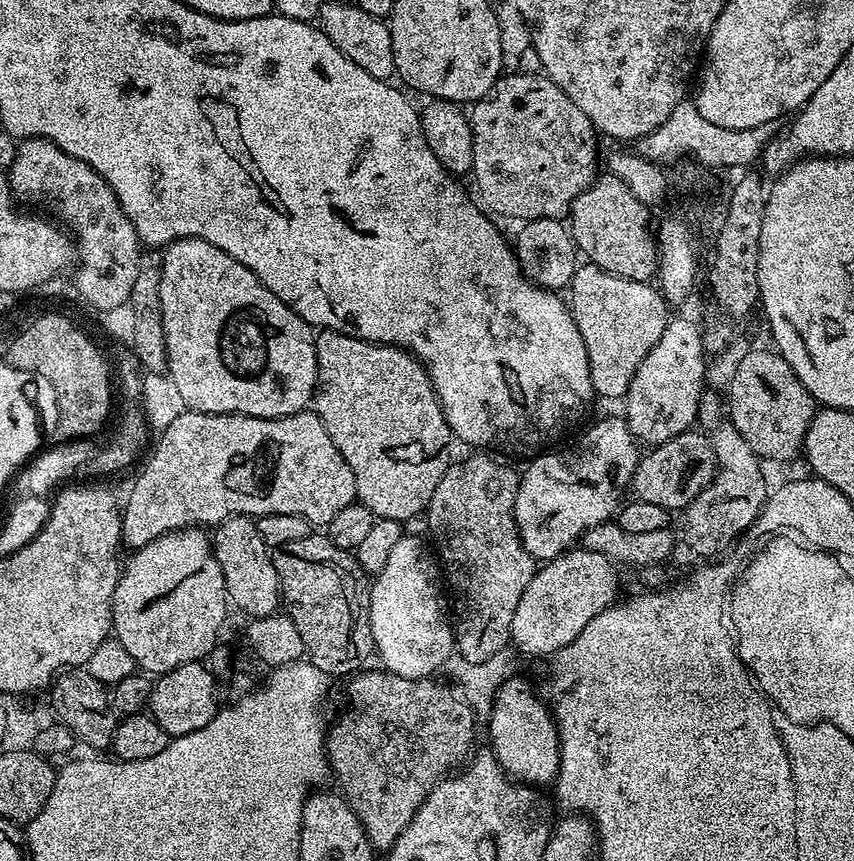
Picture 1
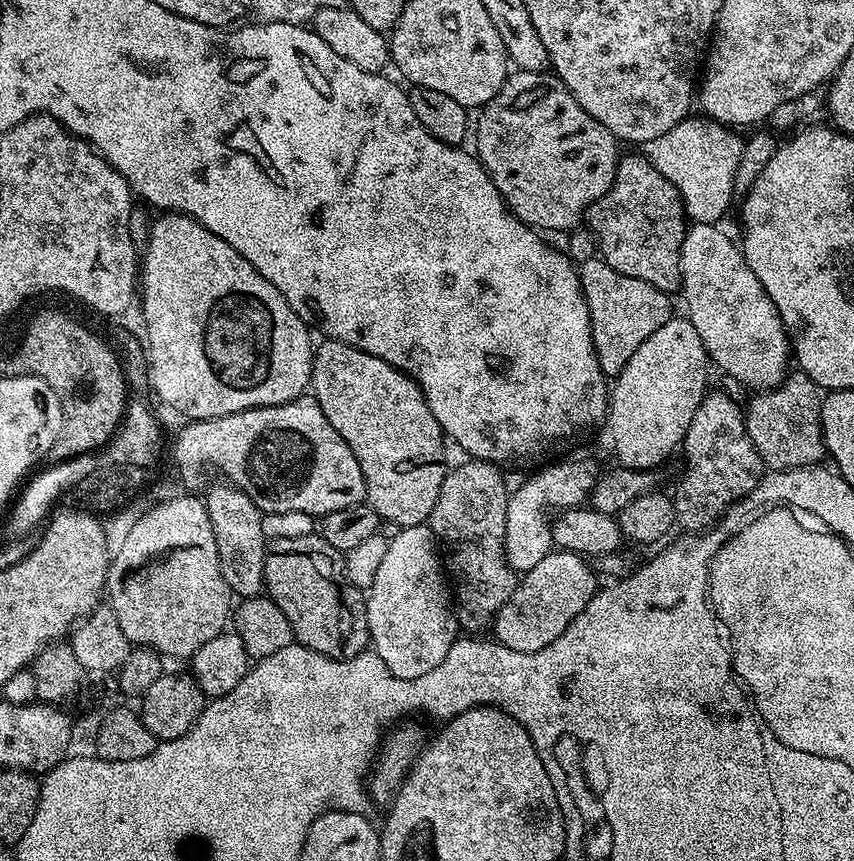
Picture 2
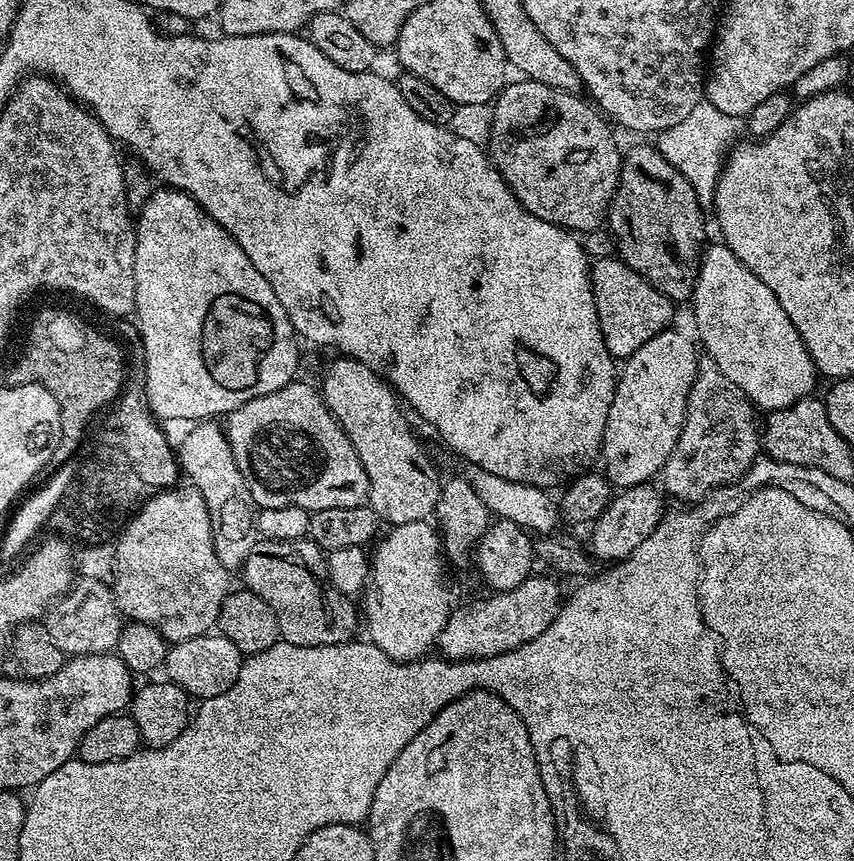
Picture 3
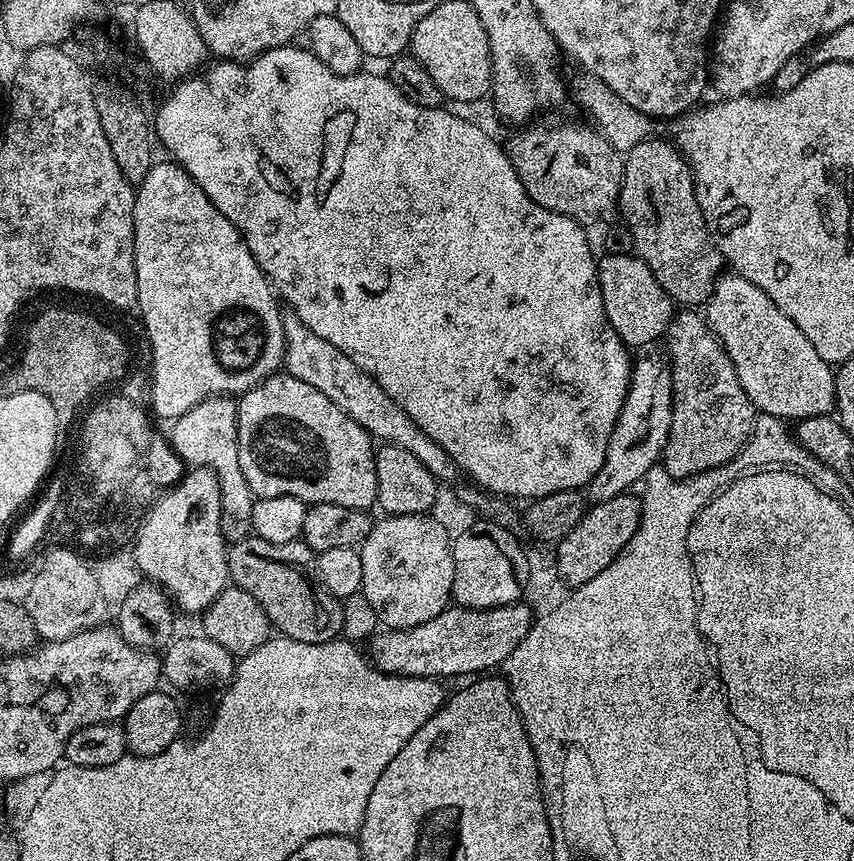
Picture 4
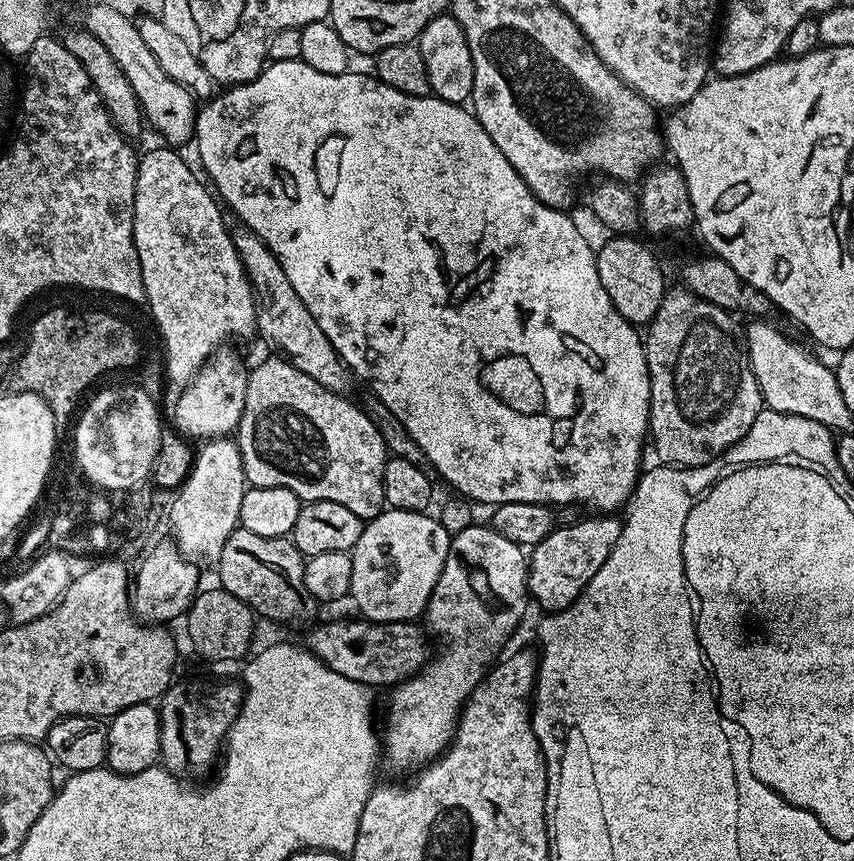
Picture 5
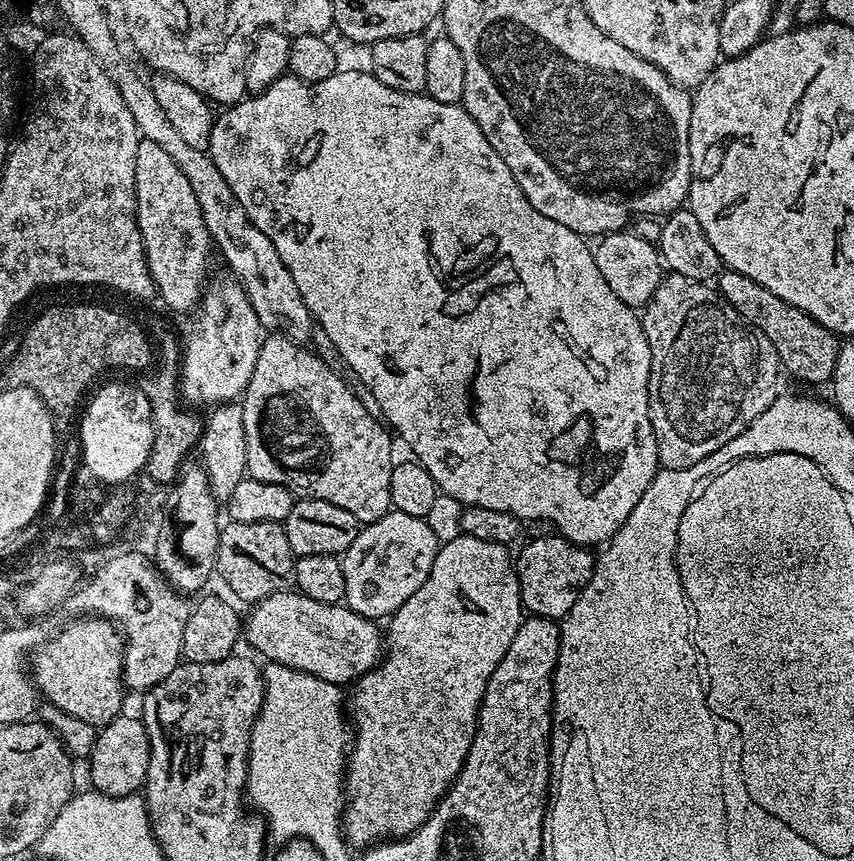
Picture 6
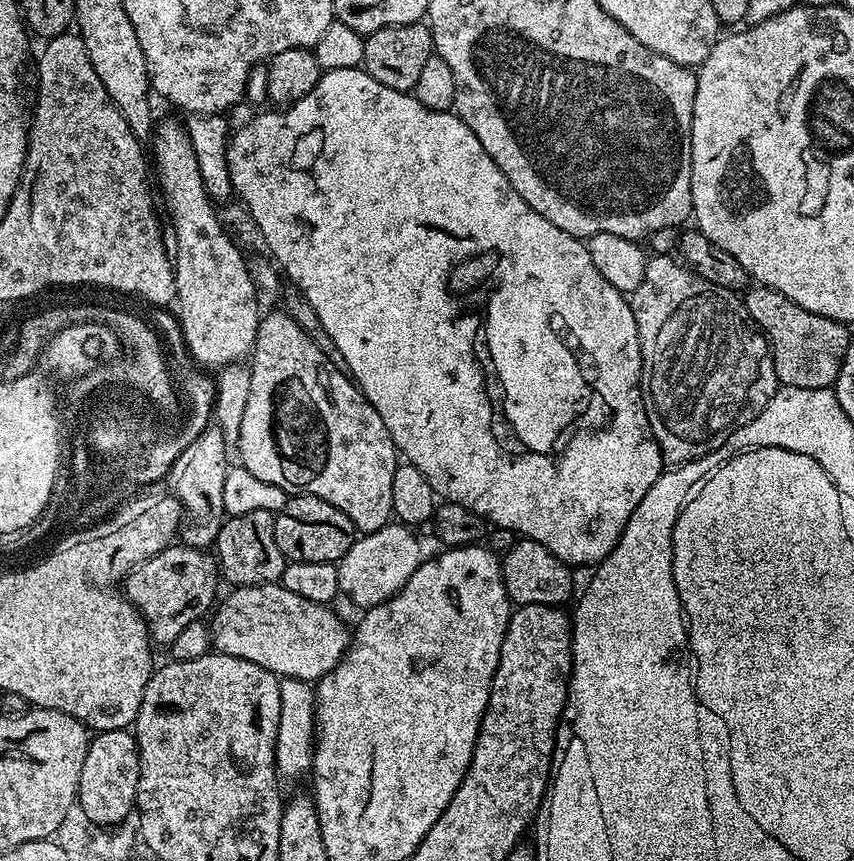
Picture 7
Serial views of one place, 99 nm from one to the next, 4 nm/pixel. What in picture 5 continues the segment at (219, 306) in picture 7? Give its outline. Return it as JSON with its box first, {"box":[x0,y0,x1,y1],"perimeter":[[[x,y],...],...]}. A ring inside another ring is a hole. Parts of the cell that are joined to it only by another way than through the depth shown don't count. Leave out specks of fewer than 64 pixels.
{"box":[172,350,249,442],"perimeter":[[[220,350],[200,367],[200,373],[185,388],[179,389],[172,416],[176,419],[175,431],[196,442],[228,438],[240,427],[240,419],[246,406],[246,386],[249,369],[244,368],[236,352]]]}

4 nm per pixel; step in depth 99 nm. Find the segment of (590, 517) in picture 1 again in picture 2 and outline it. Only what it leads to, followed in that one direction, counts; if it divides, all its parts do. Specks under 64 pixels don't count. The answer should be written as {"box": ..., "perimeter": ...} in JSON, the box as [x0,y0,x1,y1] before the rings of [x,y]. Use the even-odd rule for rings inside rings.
{"box":[504,458,598,574],"perimeter":[[[568,458],[557,459],[560,460],[557,464],[549,463],[533,471],[531,473],[533,476],[508,497],[504,557],[508,559],[508,565],[518,574],[529,572],[531,568],[538,566],[538,562],[542,562],[542,558],[546,558],[549,552],[553,551],[552,525],[548,508],[583,505],[596,487],[598,467],[596,468],[594,461],[564,459]]]}

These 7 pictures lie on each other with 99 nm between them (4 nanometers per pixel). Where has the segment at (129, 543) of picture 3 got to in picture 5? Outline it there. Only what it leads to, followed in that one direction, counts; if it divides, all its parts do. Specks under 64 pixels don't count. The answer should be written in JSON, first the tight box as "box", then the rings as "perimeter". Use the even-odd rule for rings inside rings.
{"box":[168,438,246,566],"perimeter":[[[217,438],[199,445],[192,470],[183,484],[175,489],[168,524],[172,527],[175,547],[185,560],[200,566],[219,561],[226,538],[236,531],[246,487],[239,443],[232,438]]]}

